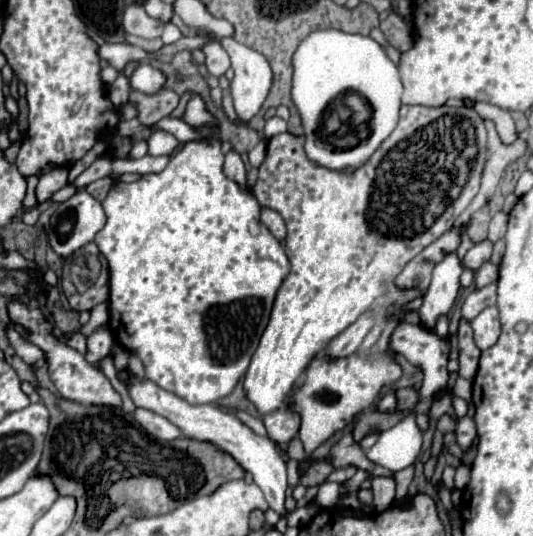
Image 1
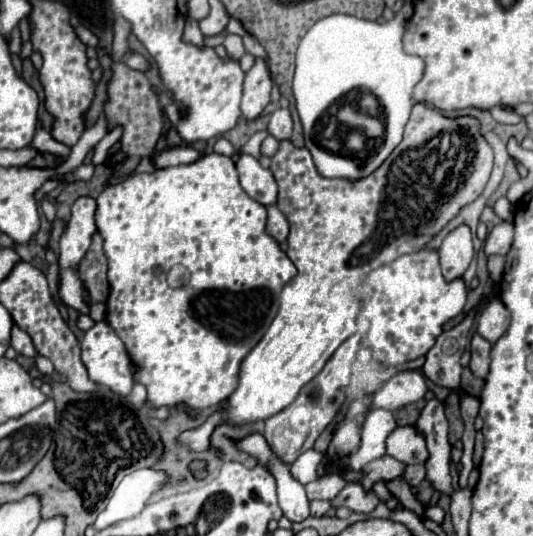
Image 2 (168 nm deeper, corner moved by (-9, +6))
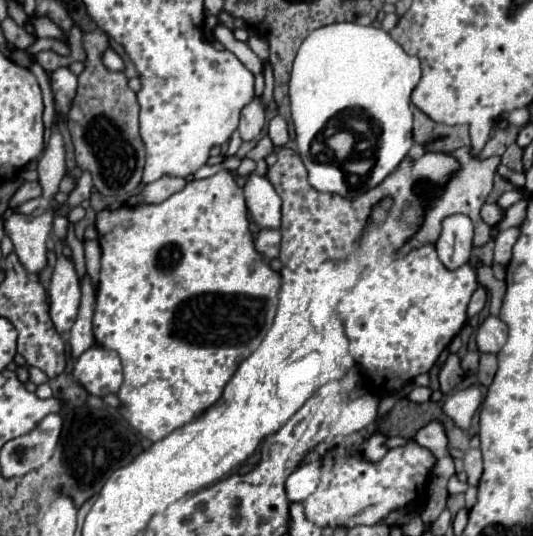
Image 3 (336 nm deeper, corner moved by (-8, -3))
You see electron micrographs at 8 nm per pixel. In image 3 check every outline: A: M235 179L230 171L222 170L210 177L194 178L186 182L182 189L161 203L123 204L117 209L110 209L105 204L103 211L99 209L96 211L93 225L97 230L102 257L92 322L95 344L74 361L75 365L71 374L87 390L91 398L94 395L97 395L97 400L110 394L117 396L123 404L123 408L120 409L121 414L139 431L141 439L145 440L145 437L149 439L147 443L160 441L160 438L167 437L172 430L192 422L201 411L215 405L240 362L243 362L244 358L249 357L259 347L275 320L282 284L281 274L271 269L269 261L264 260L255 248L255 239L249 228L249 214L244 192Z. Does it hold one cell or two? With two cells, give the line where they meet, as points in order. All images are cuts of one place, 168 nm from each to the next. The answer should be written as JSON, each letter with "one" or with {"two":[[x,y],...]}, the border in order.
{"A":{"two":[[95,344],[110,348],[119,357],[123,380],[115,393],[116,395]]}}

